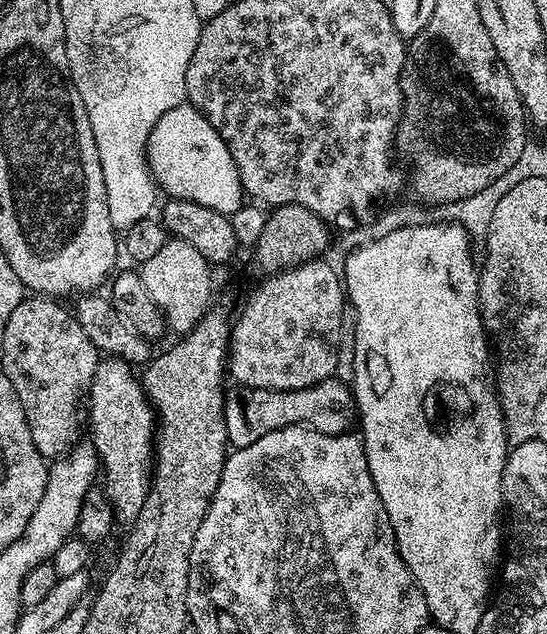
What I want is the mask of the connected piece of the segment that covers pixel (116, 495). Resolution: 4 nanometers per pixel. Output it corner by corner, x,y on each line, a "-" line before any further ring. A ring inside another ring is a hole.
103,359
100,360
95,377
91,380
91,387
89,390
89,405
91,401
91,433
89,433
89,440
93,443
93,447
97,451
99,456
99,463
101,466
101,481
105,486
105,492
108,499
111,501
111,509
115,512
116,522
130,523
135,520
135,516
141,511
141,507
145,503
147,498
147,492
151,490
151,474
153,472
153,442
157,432
157,414
151,407
150,401
147,399
147,394
144,393
143,387
138,376
133,374
132,366
126,361
120,361
118,359

